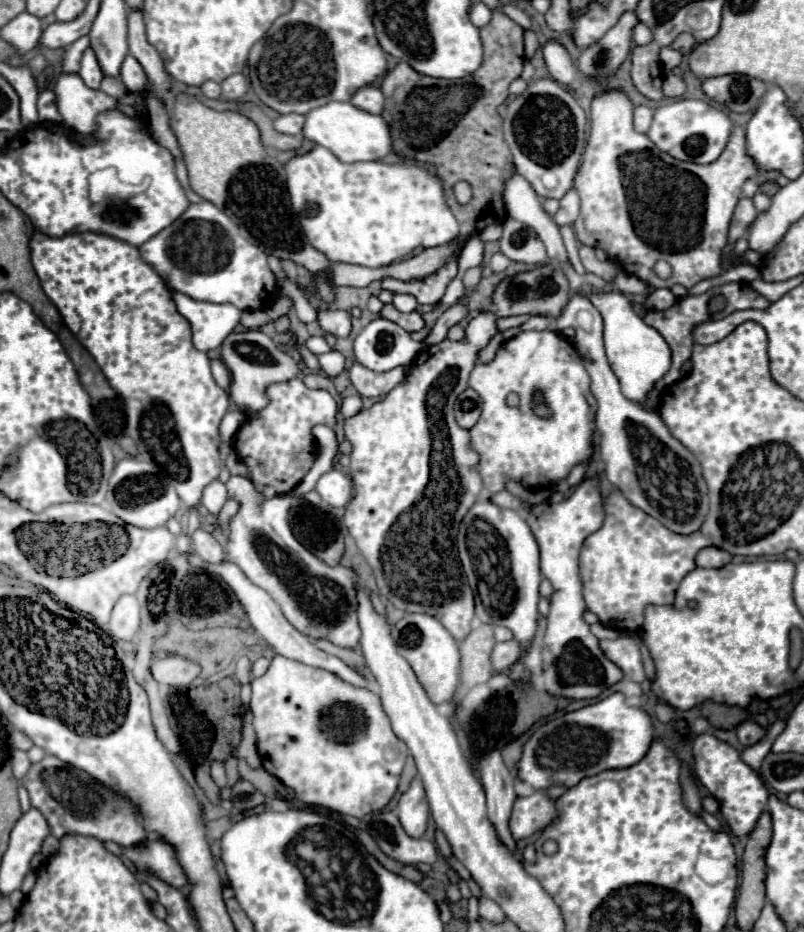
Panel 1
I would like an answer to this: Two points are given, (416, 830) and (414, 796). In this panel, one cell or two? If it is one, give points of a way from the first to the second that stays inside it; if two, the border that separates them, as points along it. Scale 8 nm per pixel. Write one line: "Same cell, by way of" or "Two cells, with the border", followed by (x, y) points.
Same cell, by way of (409, 816)

